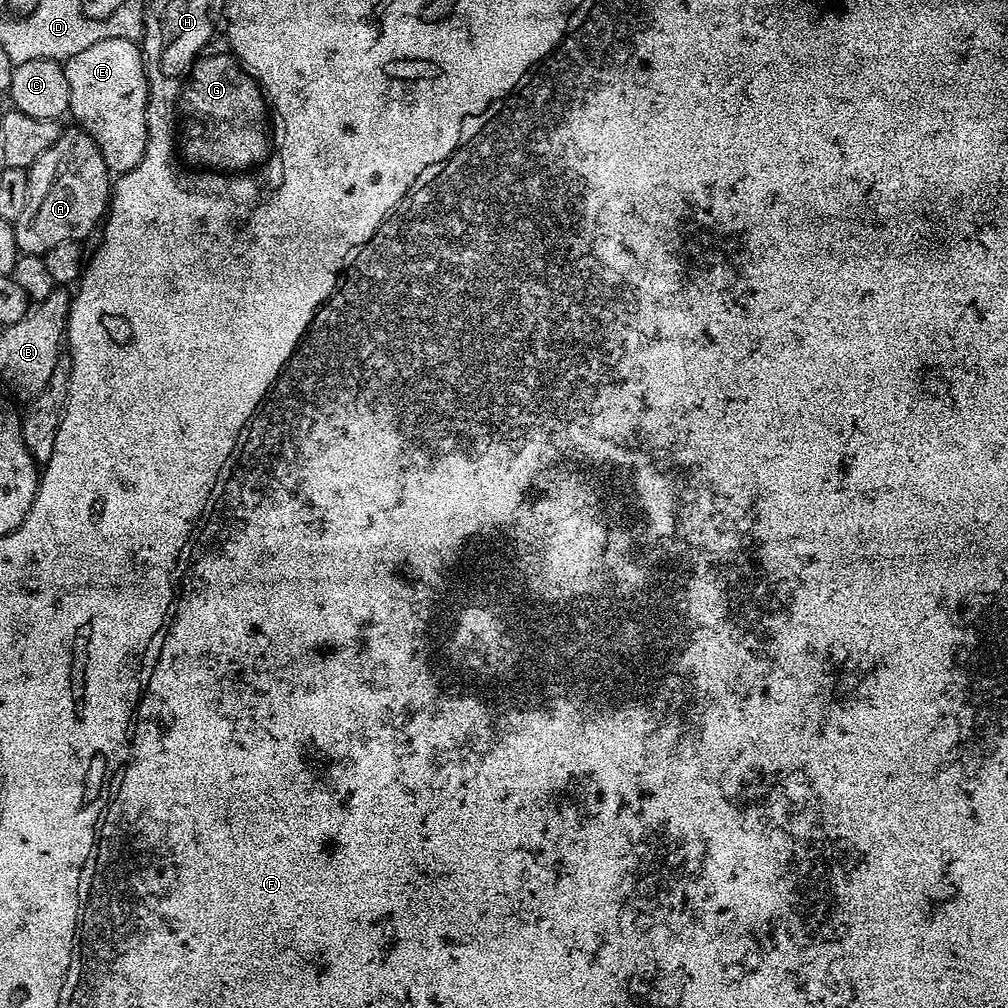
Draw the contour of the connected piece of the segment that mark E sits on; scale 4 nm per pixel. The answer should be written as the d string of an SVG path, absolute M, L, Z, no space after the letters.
M106 38L86 46L63 65L70 86L68 112L101 148L108 171L129 172L142 162L148 141L148 70L137 41Z

